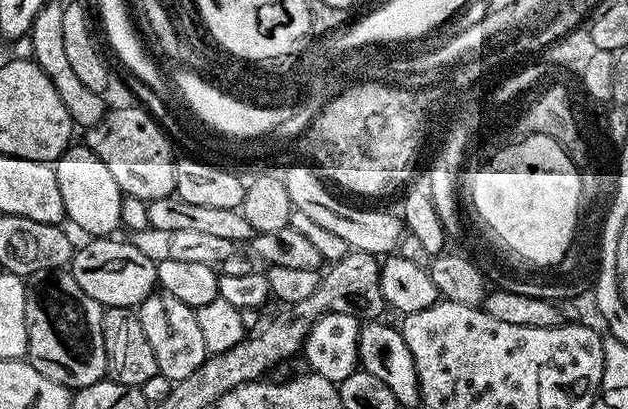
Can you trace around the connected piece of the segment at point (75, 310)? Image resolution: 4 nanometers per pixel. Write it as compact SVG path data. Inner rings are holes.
M38 271L27 282L26 295L26 331L28 332L28 364L34 367L46 379L54 379L54 383L65 385L70 391L90 387L90 383L105 380L108 372L106 359L106 343L104 342L104 311L105 306L98 304L78 283L68 271Z

